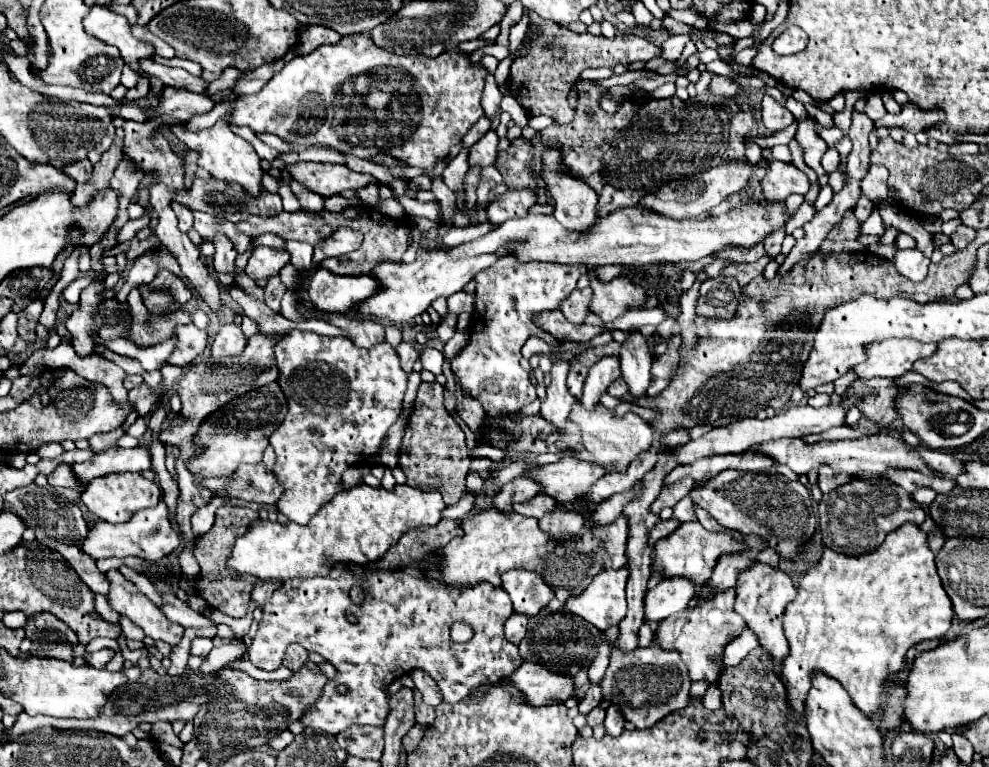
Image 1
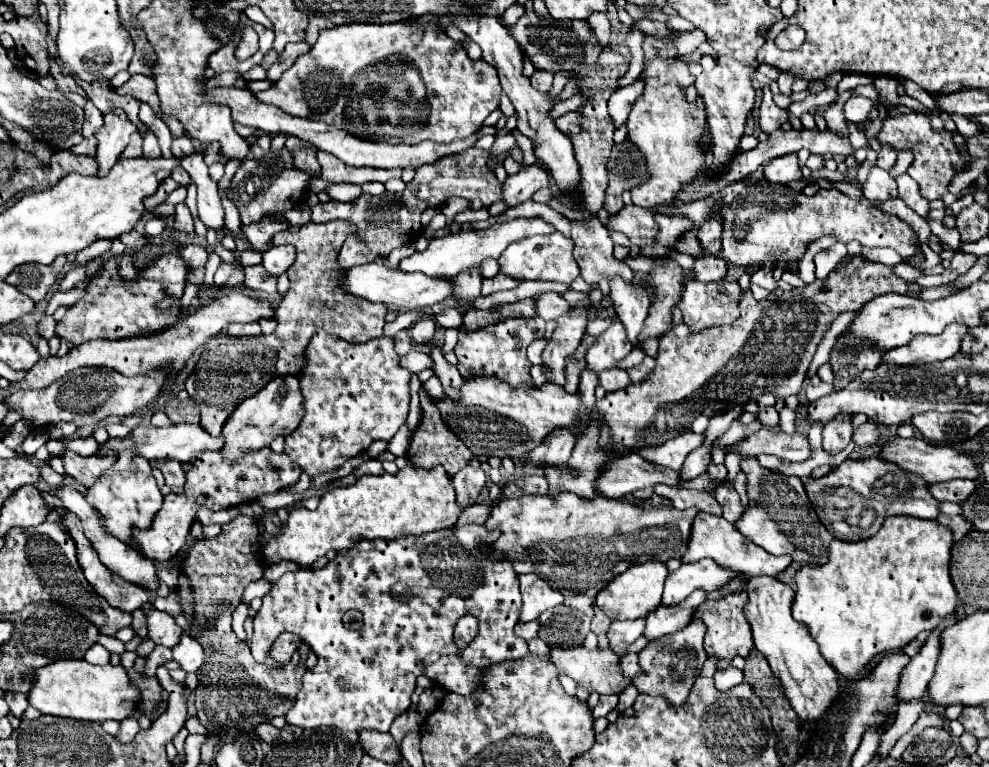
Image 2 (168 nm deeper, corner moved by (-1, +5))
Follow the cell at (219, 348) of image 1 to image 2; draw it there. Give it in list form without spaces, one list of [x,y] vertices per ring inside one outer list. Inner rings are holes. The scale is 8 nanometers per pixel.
[[[237,323],[229,327],[229,335],[231,337],[257,337],[261,335],[261,327],[259,323]]]

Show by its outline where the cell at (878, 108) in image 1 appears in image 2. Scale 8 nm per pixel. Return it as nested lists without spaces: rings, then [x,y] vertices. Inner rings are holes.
[[[857,95],[857,97],[851,97],[851,99],[845,103],[843,113],[845,113],[845,119],[847,119],[847,121],[859,125],[859,123],[863,123],[863,121],[867,119],[871,107],[873,107],[873,101],[871,101],[871,99]]]

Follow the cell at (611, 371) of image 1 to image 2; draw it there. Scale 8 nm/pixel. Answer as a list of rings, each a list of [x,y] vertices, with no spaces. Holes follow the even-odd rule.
[[[613,321],[609,329],[605,329],[597,341],[587,351],[587,367],[595,373],[615,367],[617,361],[625,359],[635,345],[627,339],[625,327],[621,321]]]

